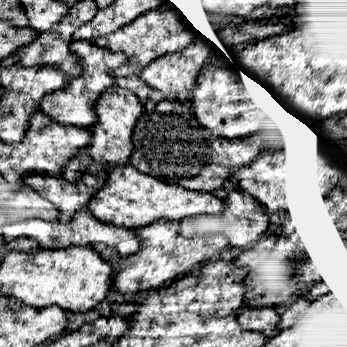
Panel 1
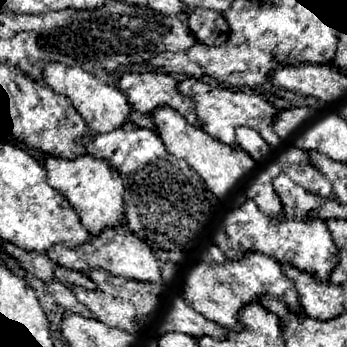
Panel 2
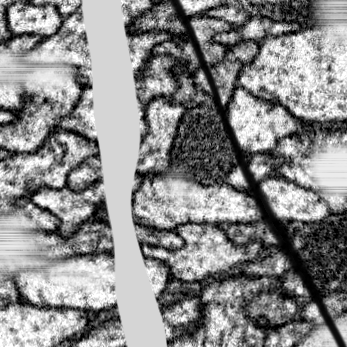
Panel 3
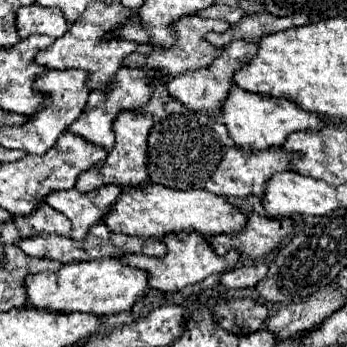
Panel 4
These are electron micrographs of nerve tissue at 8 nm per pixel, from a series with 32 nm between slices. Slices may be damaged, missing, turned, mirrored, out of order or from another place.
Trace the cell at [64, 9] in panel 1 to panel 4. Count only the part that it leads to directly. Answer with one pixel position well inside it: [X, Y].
[31, 20]

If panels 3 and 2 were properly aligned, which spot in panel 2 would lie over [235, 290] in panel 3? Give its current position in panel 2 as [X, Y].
[226, 64]

